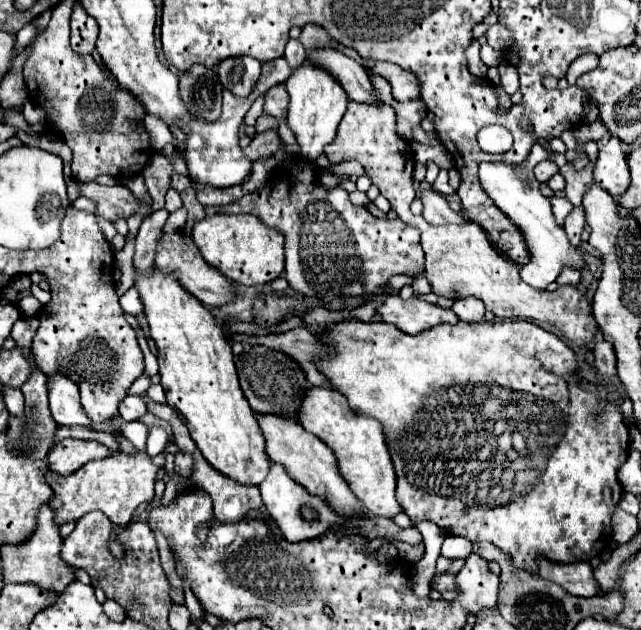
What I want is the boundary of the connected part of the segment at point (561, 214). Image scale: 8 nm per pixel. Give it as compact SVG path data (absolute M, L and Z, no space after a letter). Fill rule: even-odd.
M553 197L551 201L553 201L553 213L555 213L555 217L559 219L559 223L563 223L565 217L569 215L569 211L573 209L571 201L569 199L563 199L563 197Z

